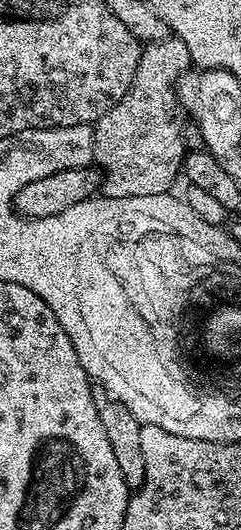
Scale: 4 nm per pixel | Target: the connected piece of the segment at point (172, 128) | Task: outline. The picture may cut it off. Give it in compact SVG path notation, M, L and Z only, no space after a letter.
M173 35L149 42L143 48L140 63L136 67L136 75L132 75L132 83L124 99L120 99L120 103L116 103L112 111L108 111L99 121L94 122L93 164L102 172L101 196L124 199L136 195L160 195L169 193L175 188L174 180L180 177L182 162L188 152L186 144L182 141L184 114L182 106L178 104L176 88L188 65L182 48L181 39Z

